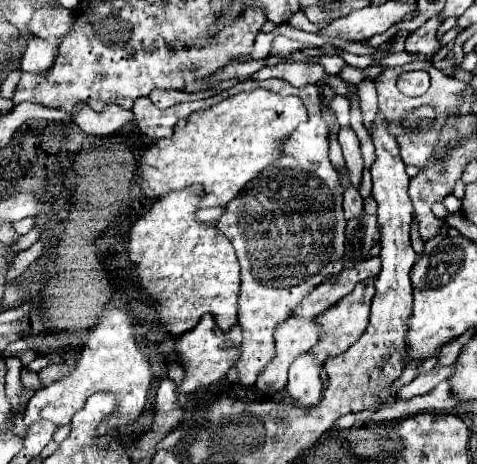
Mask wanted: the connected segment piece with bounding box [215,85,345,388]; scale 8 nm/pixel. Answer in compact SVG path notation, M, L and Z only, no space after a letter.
M308 85L307 94L300 97L309 112L309 122L297 126L289 138L285 138L285 146L281 146L281 158L267 166L233 202L225 206L223 216L215 222L217 230L229 238L235 248L235 254L241 264L241 294L239 294L239 326L243 330L243 340L239 346L239 360L235 368L239 372L239 384L249 388L255 384L259 372L269 364L275 354L273 332L275 328L289 318L291 310L313 290L313 286L335 278L343 268L343 242L345 242L345 218L343 218L343 186L339 182L337 170L329 162L329 140L327 140L327 124L321 114L321 102L317 87Z

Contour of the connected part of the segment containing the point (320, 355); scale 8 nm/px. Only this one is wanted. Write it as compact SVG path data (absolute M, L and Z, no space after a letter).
M368 278L365 282L359 282L351 294L341 298L337 306L331 306L329 310L325 310L325 314L317 316L317 322L321 322L321 342L317 342L317 346L311 348L311 354L317 354L317 362L321 362L321 366L325 364L325 360L353 346L357 338L363 334L363 330L367 328L365 324L369 322L369 306L371 306L373 294L375 294L374 280Z

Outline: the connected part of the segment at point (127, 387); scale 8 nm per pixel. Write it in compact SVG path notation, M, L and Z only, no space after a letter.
M111 310L109 314L105 314L103 322L97 328L89 330L89 342L79 352L77 368L67 378L57 380L51 386L45 386L31 396L23 416L25 426L35 424L35 420L49 420L55 426L65 426L71 422L73 414L81 410L81 406L85 406L87 398L95 392L111 392L119 398L117 410L109 416L109 422L105 422L101 430L117 428L135 420L143 410L153 372L147 356L143 354L143 348L137 346L141 342L135 342L129 336L129 332L131 332L131 316L127 312Z

